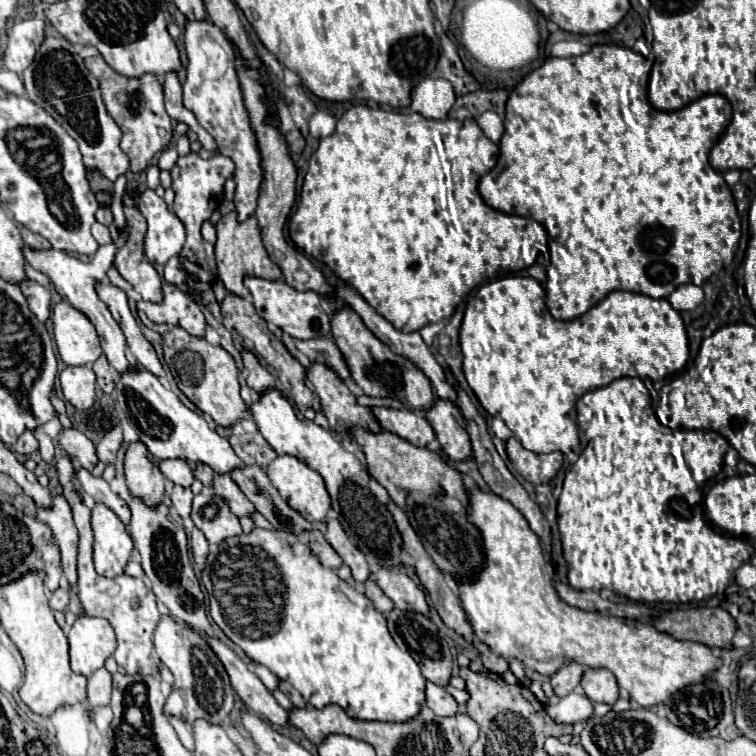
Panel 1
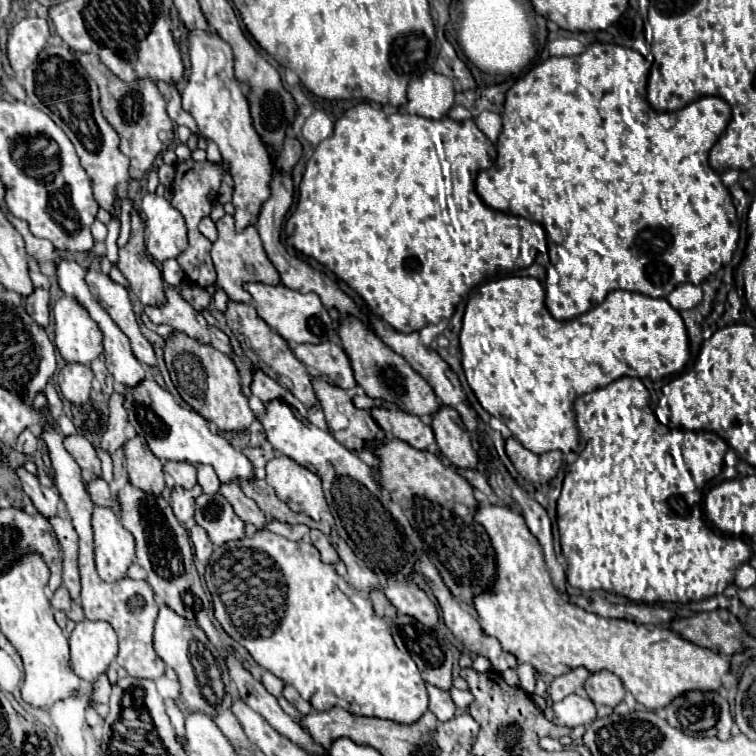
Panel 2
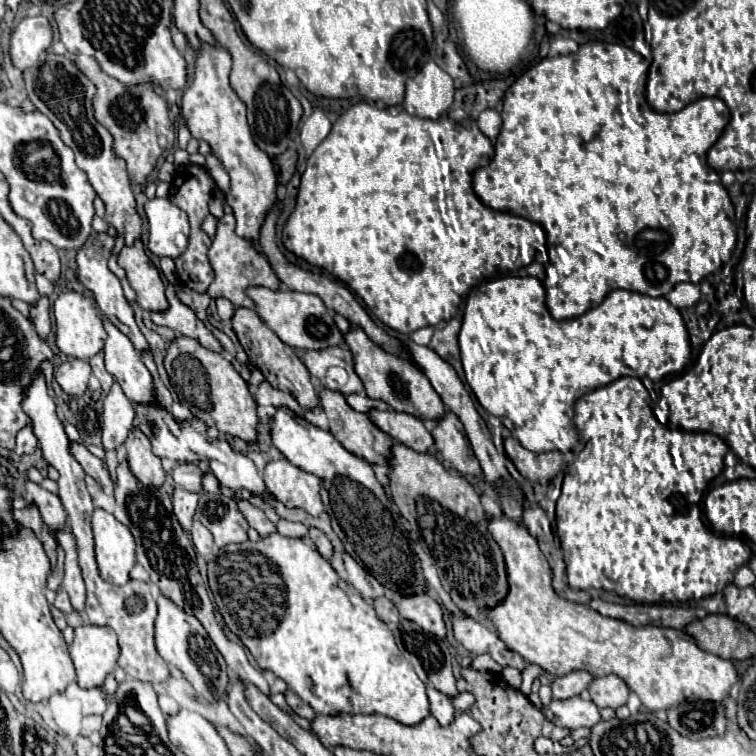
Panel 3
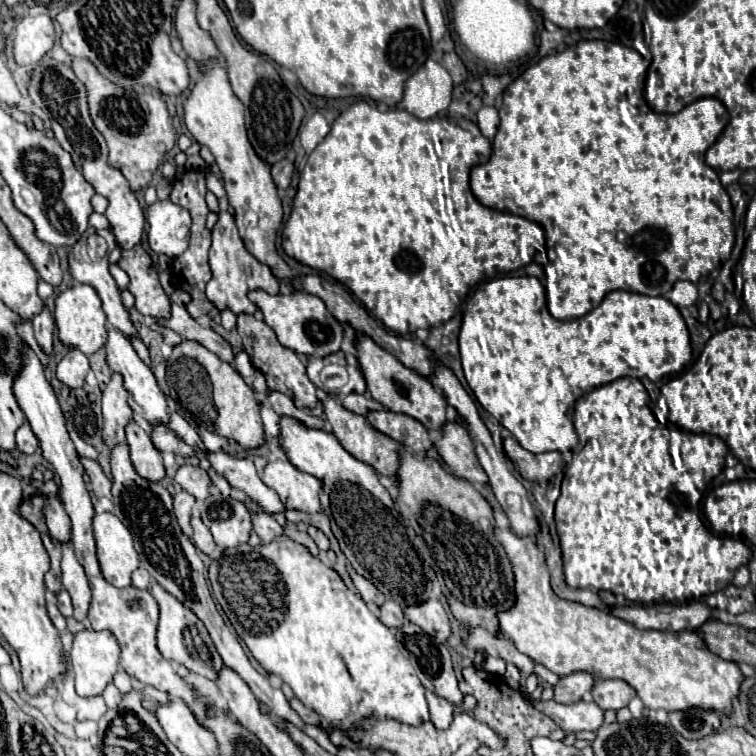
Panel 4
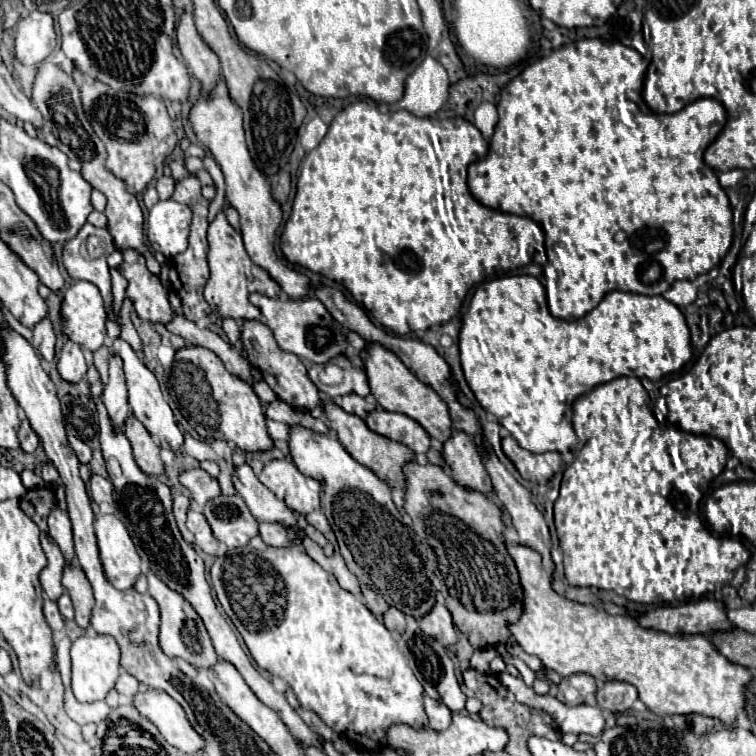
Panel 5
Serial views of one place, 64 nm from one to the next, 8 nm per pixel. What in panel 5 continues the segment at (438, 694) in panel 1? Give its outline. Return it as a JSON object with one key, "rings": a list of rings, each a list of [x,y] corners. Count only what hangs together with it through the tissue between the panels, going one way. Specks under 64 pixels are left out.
{"rings":[[[426,696],[424,698],[424,710],[426,710],[426,716],[428,716],[428,722],[430,722],[432,730],[442,732],[442,730],[446,730],[450,726],[452,714],[450,714],[450,710],[442,702]]]}

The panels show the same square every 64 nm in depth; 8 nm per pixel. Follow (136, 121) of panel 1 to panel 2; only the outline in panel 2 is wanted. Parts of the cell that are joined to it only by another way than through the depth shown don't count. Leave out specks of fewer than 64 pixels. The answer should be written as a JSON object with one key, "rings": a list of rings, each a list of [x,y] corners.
{"rings":[[[88,56],[88,60],[80,60],[80,64],[100,88],[100,108],[108,124],[120,136],[120,152],[130,158],[130,178],[140,180],[152,168],[156,156],[174,142],[174,124],[166,114],[166,102],[162,94],[148,78],[130,84],[122,82],[112,72],[108,72],[98,56]]]}

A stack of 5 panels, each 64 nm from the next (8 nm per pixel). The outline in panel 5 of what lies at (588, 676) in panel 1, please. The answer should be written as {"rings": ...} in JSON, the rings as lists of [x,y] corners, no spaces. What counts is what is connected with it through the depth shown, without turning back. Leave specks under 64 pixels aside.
{"rings":[[[612,680],[612,682],[606,682],[598,694],[598,706],[604,708],[604,710],[610,710],[614,714],[622,714],[622,712],[630,712],[632,710],[632,704],[638,700],[638,690],[632,686],[632,684],[626,684],[626,682],[618,682],[618,680]]]}

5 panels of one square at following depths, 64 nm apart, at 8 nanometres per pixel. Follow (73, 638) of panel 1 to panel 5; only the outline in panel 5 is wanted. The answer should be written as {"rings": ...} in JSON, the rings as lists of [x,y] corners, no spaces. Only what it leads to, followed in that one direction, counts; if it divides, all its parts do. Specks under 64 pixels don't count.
{"rings":[[[84,634],[72,644],[70,656],[72,656],[72,692],[74,692],[76,700],[78,702],[104,700],[118,680],[120,648],[118,648],[116,640],[112,636]]]}

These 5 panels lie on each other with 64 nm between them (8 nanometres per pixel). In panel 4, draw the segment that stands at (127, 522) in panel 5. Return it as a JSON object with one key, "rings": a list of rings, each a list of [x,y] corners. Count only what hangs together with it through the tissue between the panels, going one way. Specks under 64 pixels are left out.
{"rings":[[[116,444],[110,448],[110,468],[112,468],[112,496],[114,496],[114,514],[128,526],[128,530],[134,536],[134,546],[136,552],[140,554],[140,562],[142,566],[150,572],[150,576],[164,586],[172,596],[176,596],[186,608],[190,608],[206,626],[218,654],[222,656],[224,664],[230,666],[232,670],[236,670],[240,674],[240,678],[250,686],[250,690],[254,692],[254,696],[278,718],[294,724],[296,728],[304,728],[302,718],[290,708],[286,696],[282,694],[282,690],[274,690],[270,686],[270,682],[254,670],[254,666],[250,664],[246,652],[237,636],[234,636],[228,626],[224,624],[220,612],[214,606],[214,600],[210,596],[208,584],[204,580],[204,564],[194,548],[194,544],[190,542],[190,538],[186,538],[176,522],[176,516],[172,512],[172,496],[170,492],[158,484],[158,482],[150,482],[144,480],[132,466],[130,460],[130,452],[126,444]]]}

